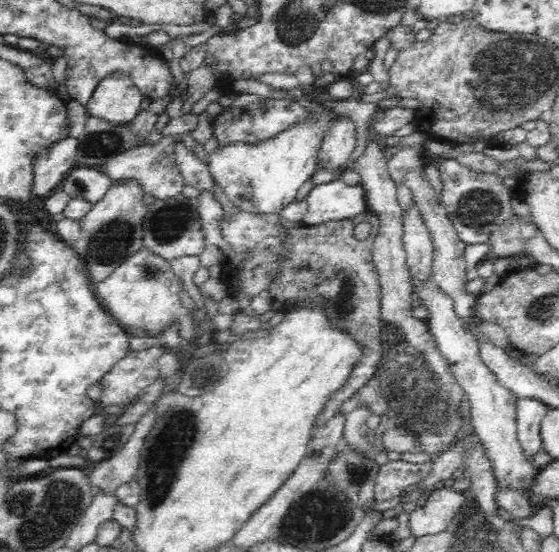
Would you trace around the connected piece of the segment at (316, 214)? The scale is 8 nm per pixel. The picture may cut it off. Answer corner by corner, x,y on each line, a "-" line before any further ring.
341,178
314,185
305,199
308,211
300,221
307,226
368,211
361,185
349,186

